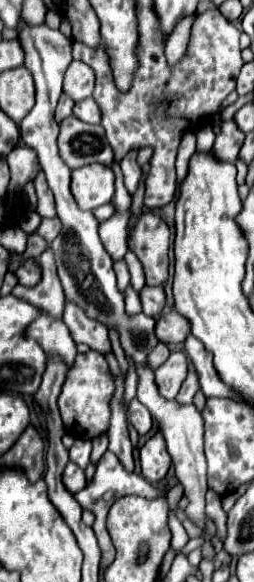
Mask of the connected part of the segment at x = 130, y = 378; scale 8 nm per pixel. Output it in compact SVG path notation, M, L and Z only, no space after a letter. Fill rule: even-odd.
M127 358L129 362L129 370L127 370L127 382L125 382L125 406L131 398L135 398L135 390L137 390L137 376L135 376L135 362L131 362L131 358Z

